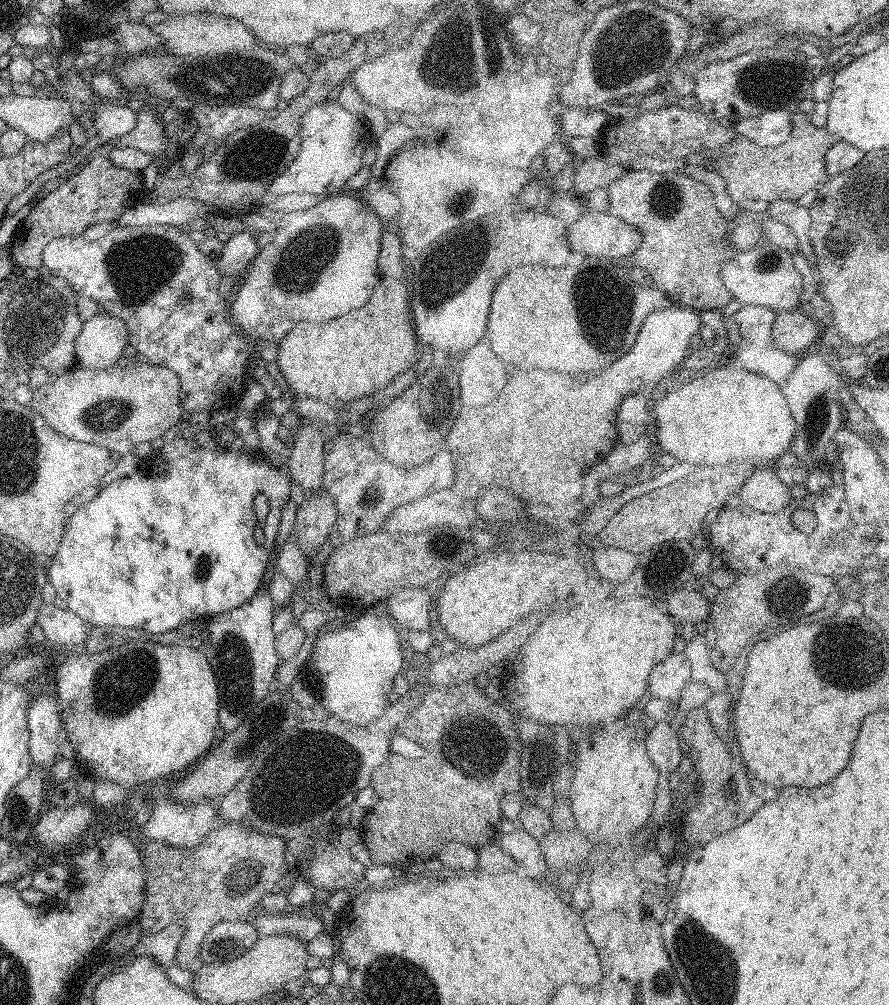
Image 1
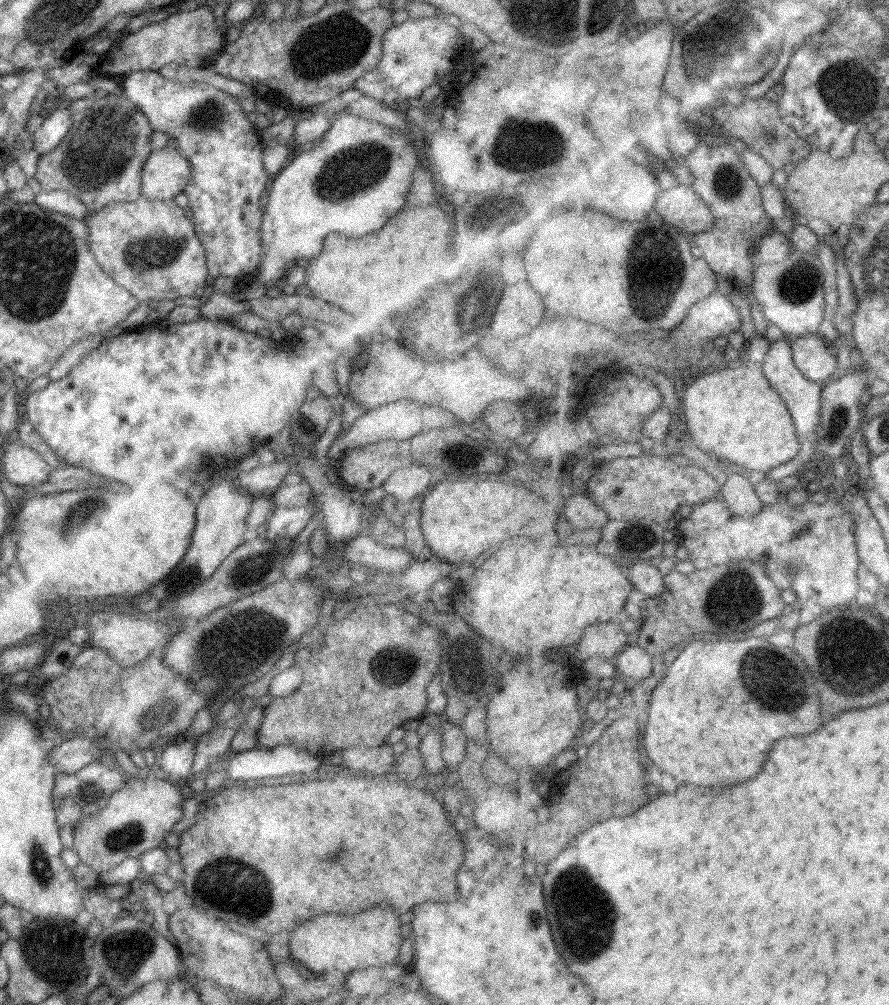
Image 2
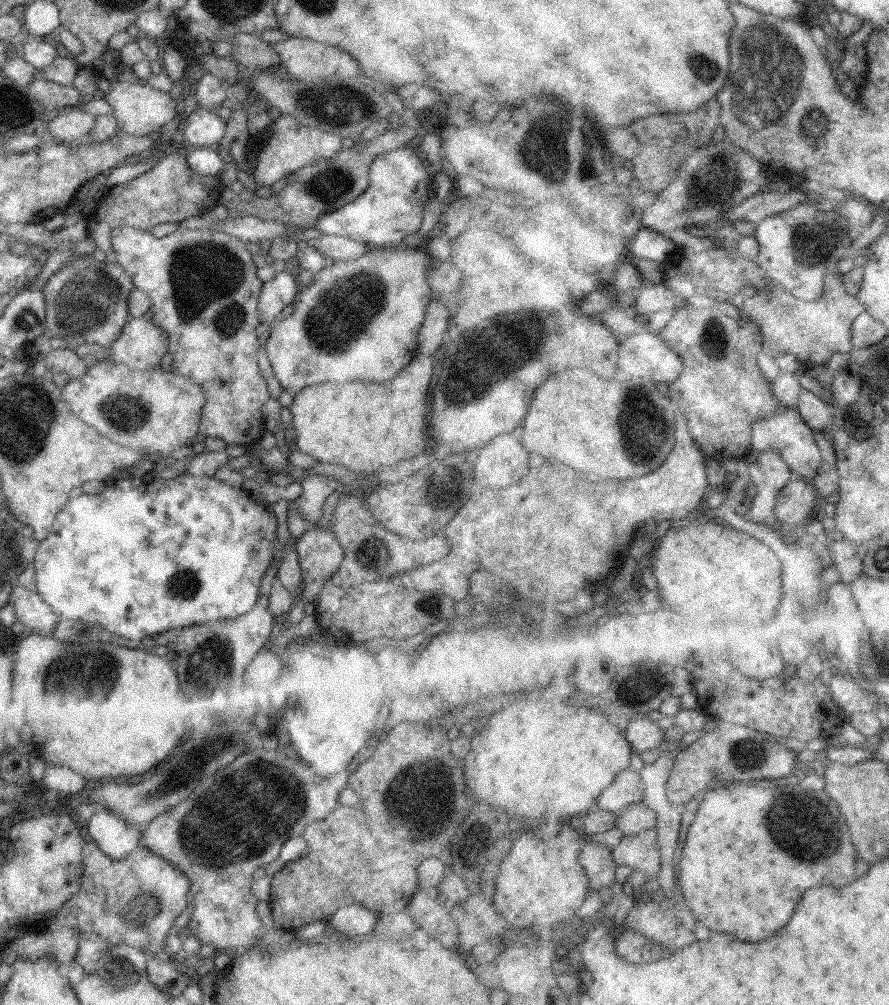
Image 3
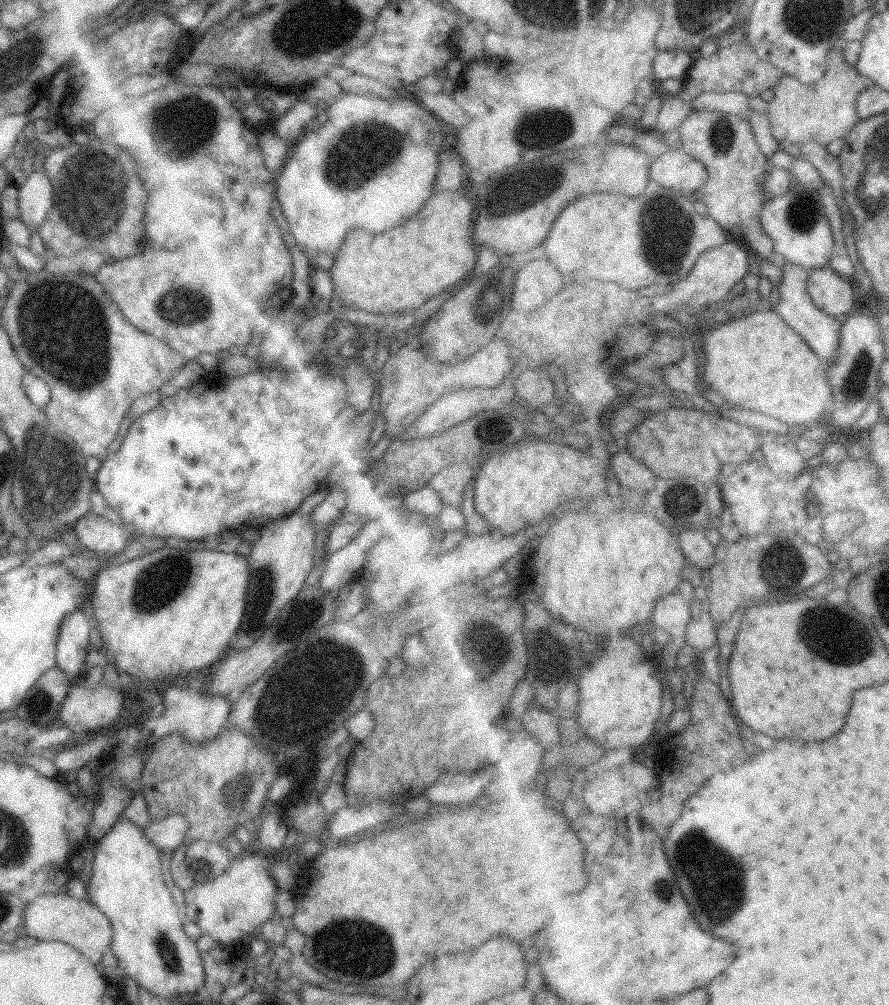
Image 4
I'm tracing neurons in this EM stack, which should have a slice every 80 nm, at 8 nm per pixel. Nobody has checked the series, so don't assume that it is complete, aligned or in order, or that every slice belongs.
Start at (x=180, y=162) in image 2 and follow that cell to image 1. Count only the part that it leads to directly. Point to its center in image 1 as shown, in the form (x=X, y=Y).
(x=99, y=345)

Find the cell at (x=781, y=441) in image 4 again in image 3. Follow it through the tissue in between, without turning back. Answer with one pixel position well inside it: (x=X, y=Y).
(x=757, y=652)

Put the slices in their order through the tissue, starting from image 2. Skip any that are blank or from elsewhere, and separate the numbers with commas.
2, 4, 1, 3

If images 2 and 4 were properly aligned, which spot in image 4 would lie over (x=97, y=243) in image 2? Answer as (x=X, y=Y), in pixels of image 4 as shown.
(x=128, y=297)

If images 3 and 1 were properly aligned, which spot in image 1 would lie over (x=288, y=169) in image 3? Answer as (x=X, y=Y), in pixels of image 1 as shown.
(x=211, y=146)

